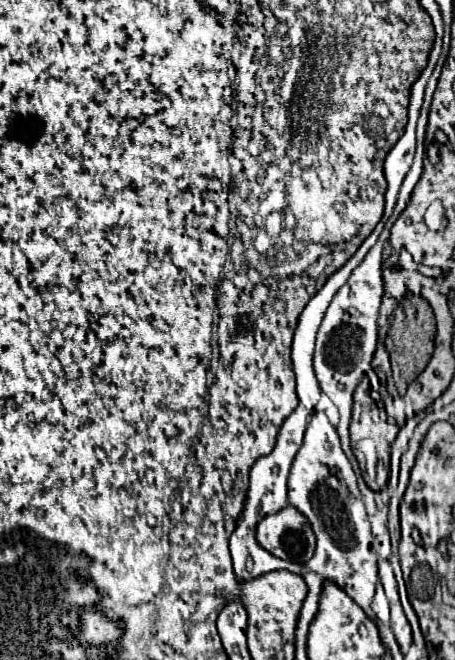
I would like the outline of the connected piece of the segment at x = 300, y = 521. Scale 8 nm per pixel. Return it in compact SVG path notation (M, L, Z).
M290 504L258 522L256 540L270 554L296 564L304 564L316 546L310 522Z

